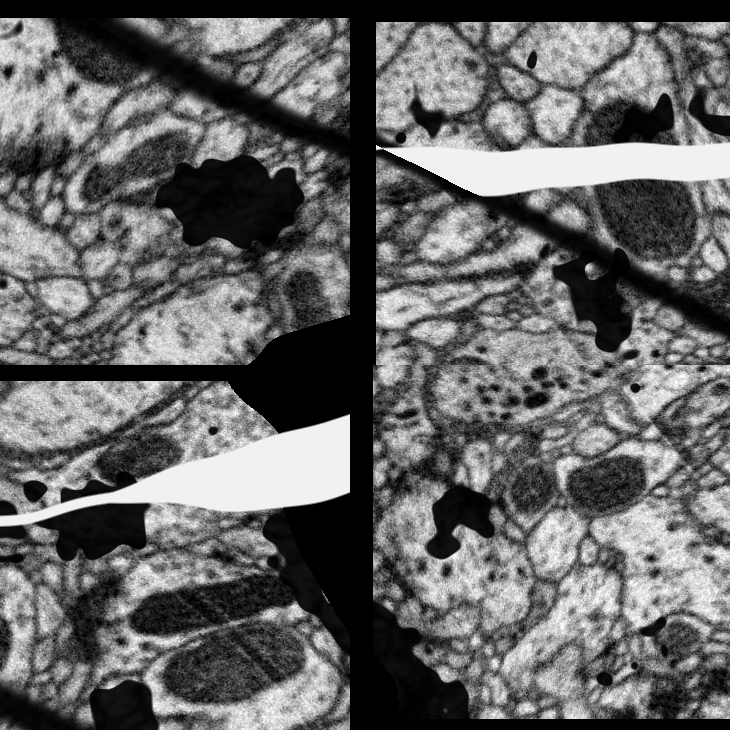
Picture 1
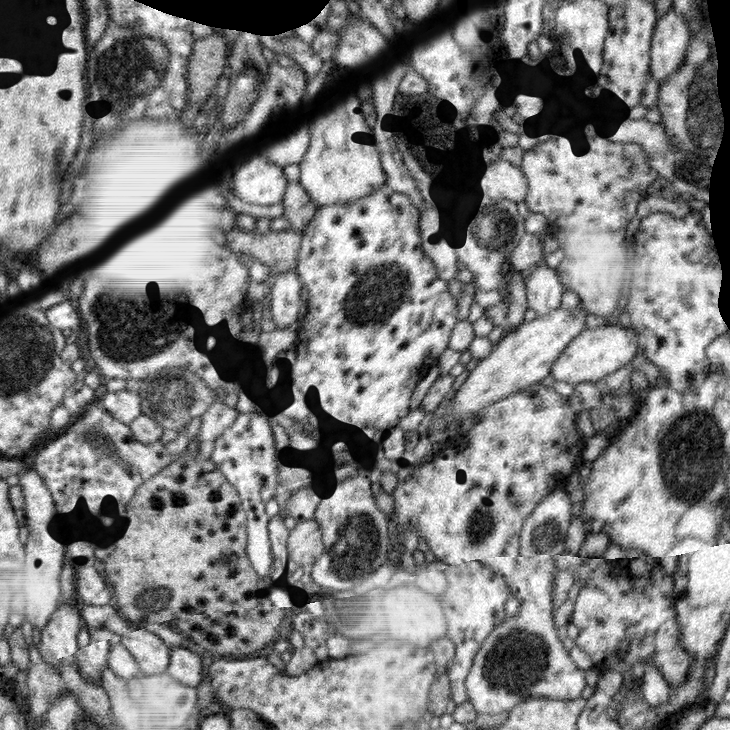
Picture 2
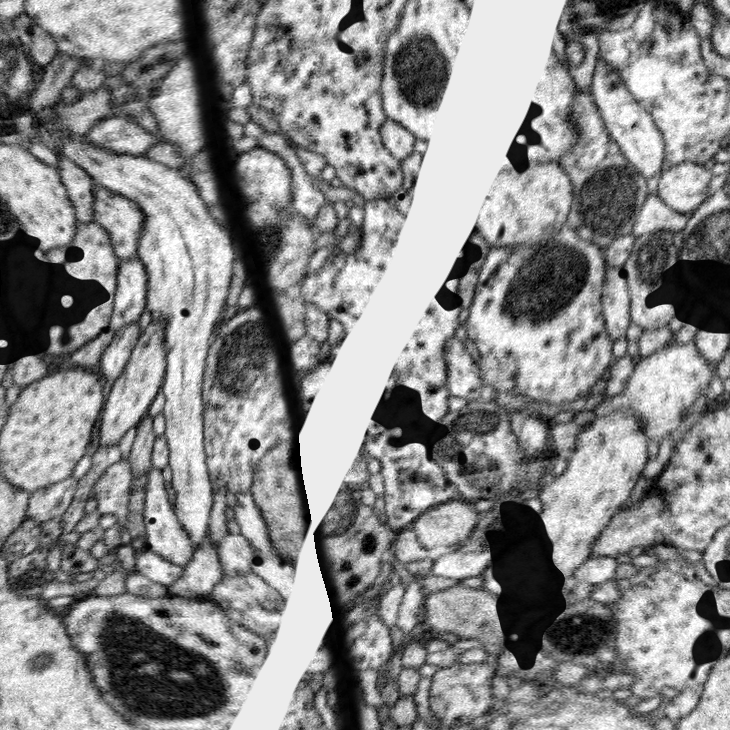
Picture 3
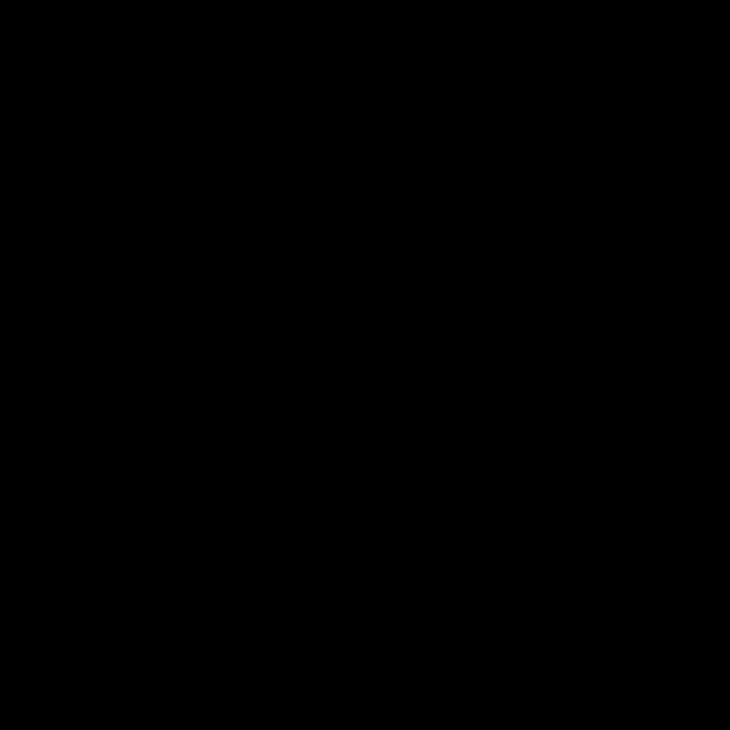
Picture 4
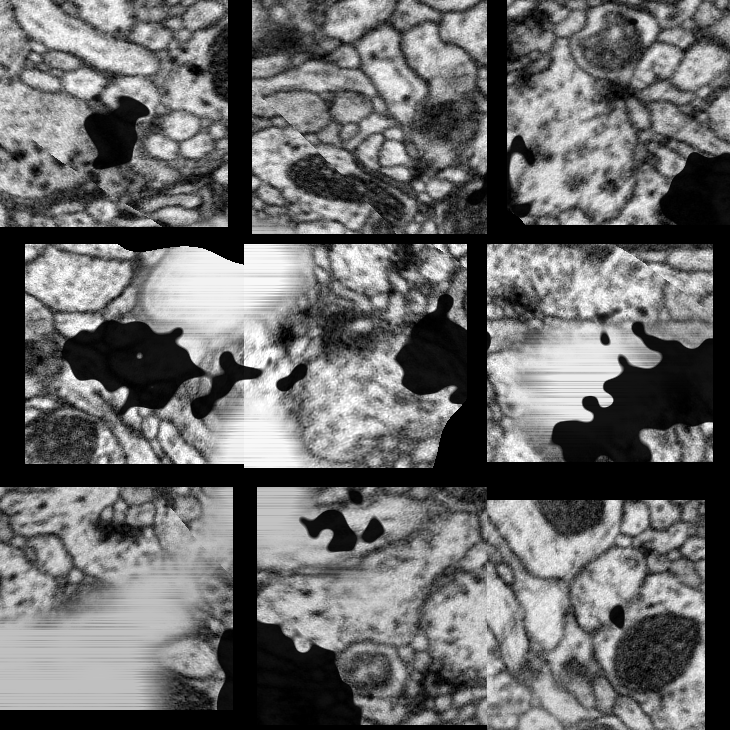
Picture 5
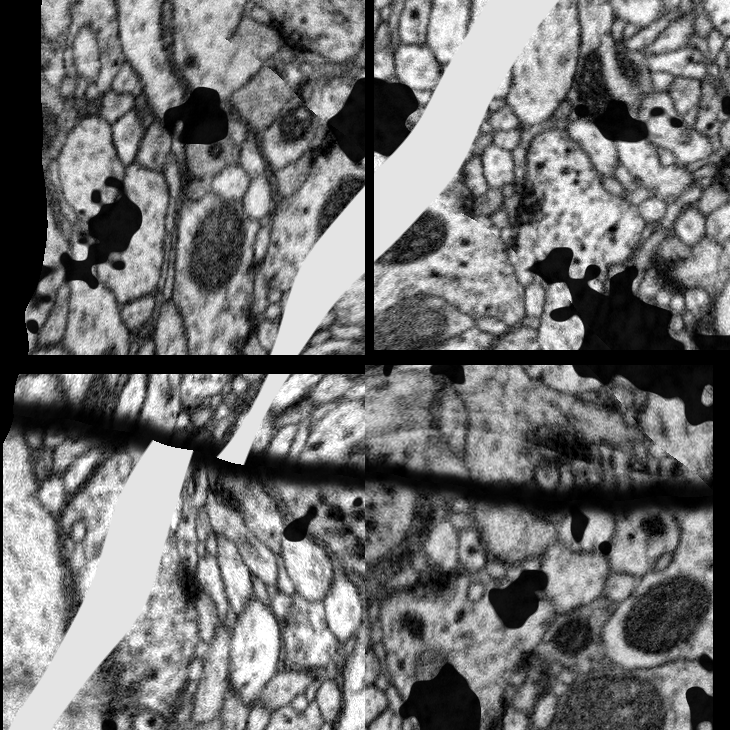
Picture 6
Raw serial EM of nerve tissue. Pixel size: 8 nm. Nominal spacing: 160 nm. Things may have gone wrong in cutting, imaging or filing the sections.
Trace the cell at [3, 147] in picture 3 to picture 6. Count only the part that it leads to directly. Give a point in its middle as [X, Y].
[91, 174]

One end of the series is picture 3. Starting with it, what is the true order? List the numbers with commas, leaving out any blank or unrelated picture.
3, 5, 1, 2, 6

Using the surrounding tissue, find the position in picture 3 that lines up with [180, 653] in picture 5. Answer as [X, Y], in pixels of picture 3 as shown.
[445, 519]

